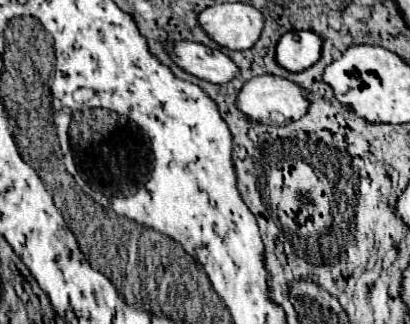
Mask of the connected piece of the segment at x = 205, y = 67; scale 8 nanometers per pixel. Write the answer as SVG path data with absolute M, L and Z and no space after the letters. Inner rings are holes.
M173 42L173 60L189 74L195 74L213 84L231 82L239 72L237 64L225 52L197 42Z

